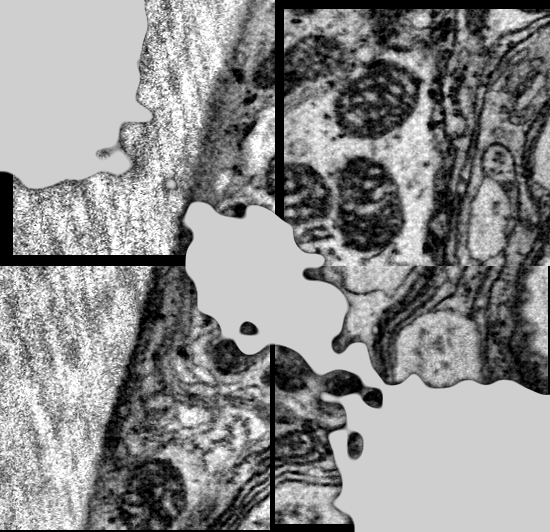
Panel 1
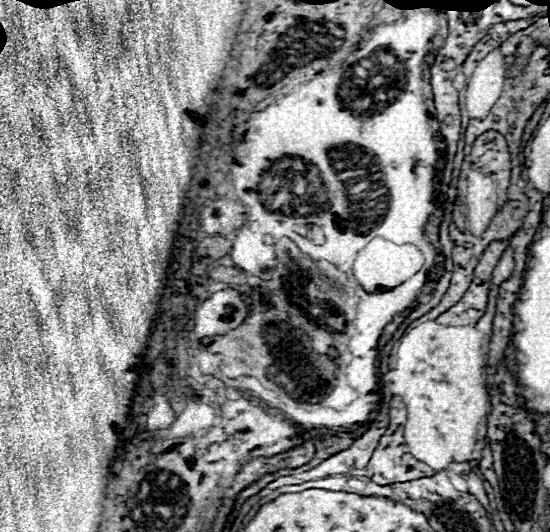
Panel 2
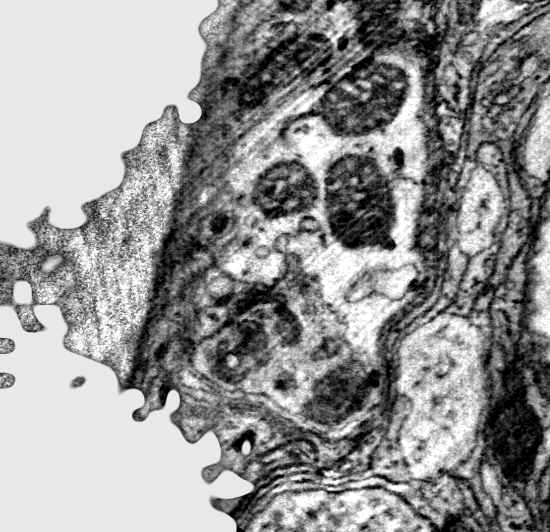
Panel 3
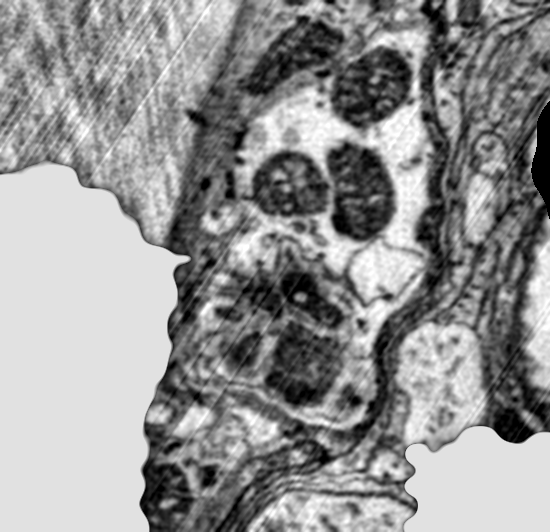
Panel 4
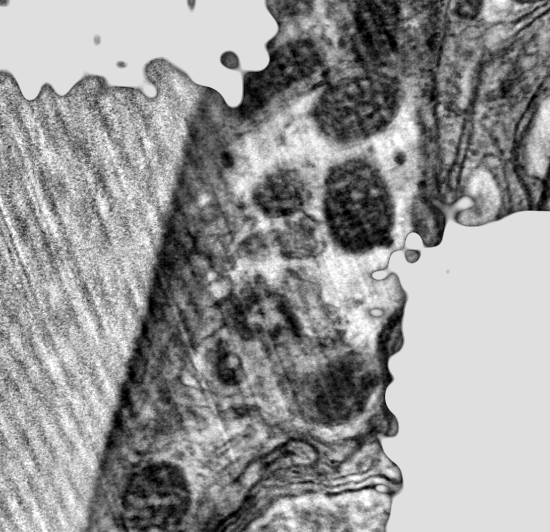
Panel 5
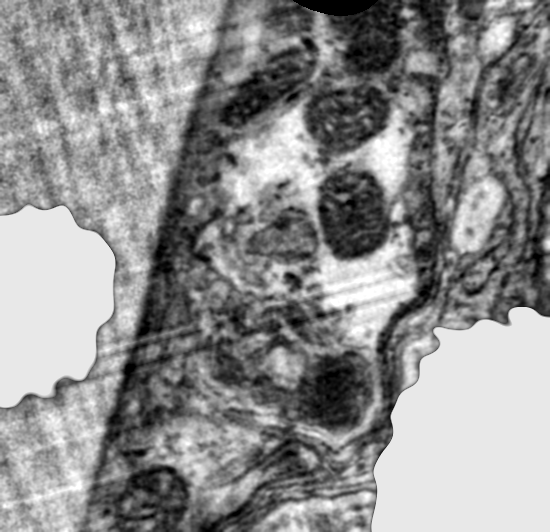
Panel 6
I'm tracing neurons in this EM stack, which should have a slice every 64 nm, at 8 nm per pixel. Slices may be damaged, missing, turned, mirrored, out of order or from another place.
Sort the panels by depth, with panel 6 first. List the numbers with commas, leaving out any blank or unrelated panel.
6, 5, 3, 1, 4, 2

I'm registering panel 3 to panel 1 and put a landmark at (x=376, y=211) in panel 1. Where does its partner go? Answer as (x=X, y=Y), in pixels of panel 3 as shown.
(x=368, y=203)

